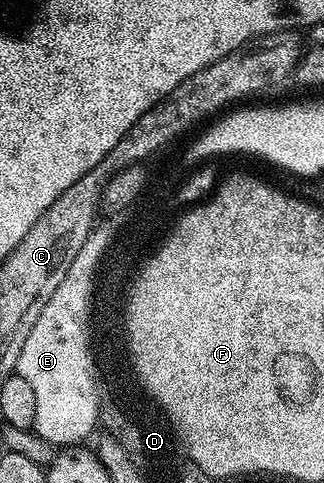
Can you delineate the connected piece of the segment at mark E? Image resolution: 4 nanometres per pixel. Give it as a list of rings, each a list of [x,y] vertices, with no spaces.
[[[90,233],[87,241],[75,253],[63,281],[51,293],[51,301],[31,325],[27,341],[19,353],[16,375],[31,384],[35,392],[35,421],[33,431],[50,445],[77,445],[88,440],[96,428],[98,405],[89,391],[89,351],[85,351],[85,335],[90,329],[90,312],[93,302],[94,278],[102,266],[107,243]]]

